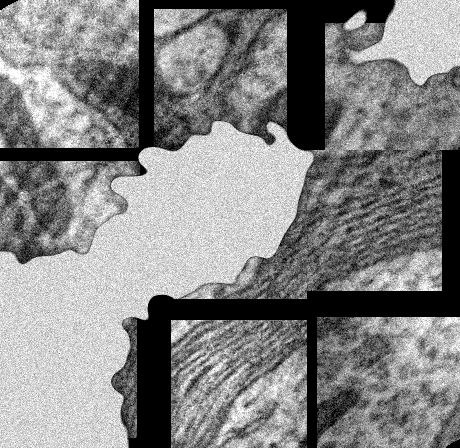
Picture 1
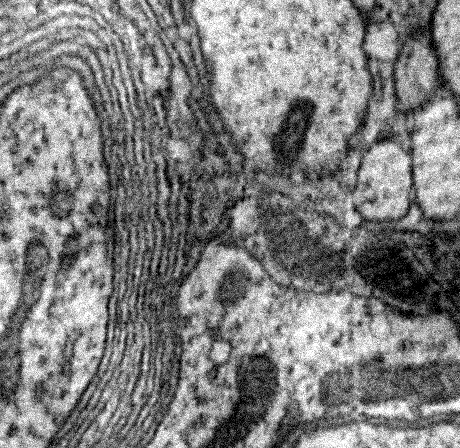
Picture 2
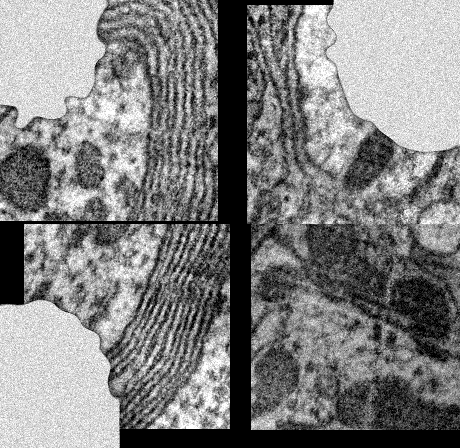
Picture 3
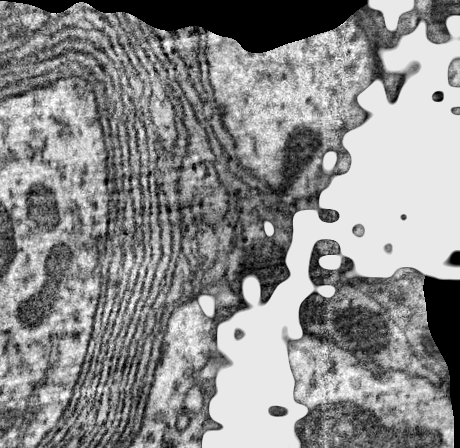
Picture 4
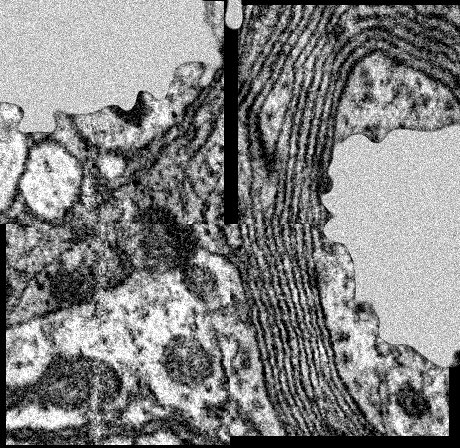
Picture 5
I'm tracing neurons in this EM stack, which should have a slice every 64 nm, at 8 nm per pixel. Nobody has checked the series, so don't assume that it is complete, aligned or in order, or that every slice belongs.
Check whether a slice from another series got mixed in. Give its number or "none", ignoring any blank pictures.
none

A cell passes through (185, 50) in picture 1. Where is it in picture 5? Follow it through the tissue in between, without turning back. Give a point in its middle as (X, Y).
(50, 184)

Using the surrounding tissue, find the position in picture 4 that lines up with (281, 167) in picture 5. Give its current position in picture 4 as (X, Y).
(159, 191)

